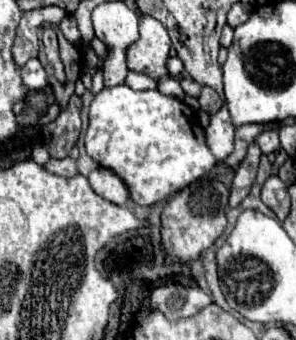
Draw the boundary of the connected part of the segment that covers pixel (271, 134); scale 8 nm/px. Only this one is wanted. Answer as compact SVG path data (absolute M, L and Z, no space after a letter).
M263 130L255 138L255 142L259 144L259 148L261 148L263 154L271 154L271 152L279 150L279 134L277 134L277 130Z

